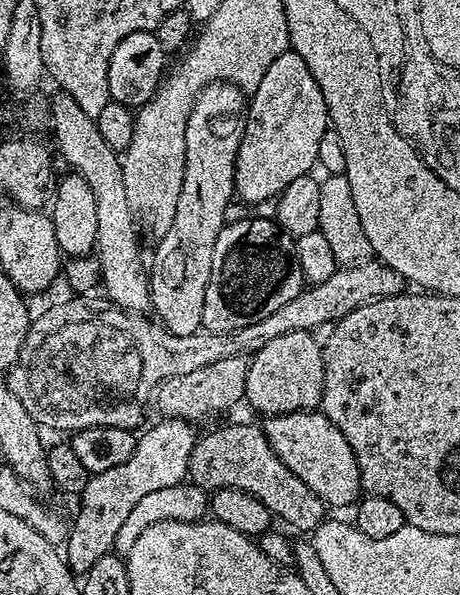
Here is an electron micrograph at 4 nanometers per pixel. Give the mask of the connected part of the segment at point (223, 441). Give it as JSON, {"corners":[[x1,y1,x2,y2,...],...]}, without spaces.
{"corners":[[234,423,231,427,222,427,219,431,210,431,199,438,190,454,189,482,196,484,207,493,213,493,231,487,244,489,252,493,264,505,268,505,275,520,283,519,291,523,298,531,312,533,327,518,328,508,300,477,272,449,265,430,250,423]]}

